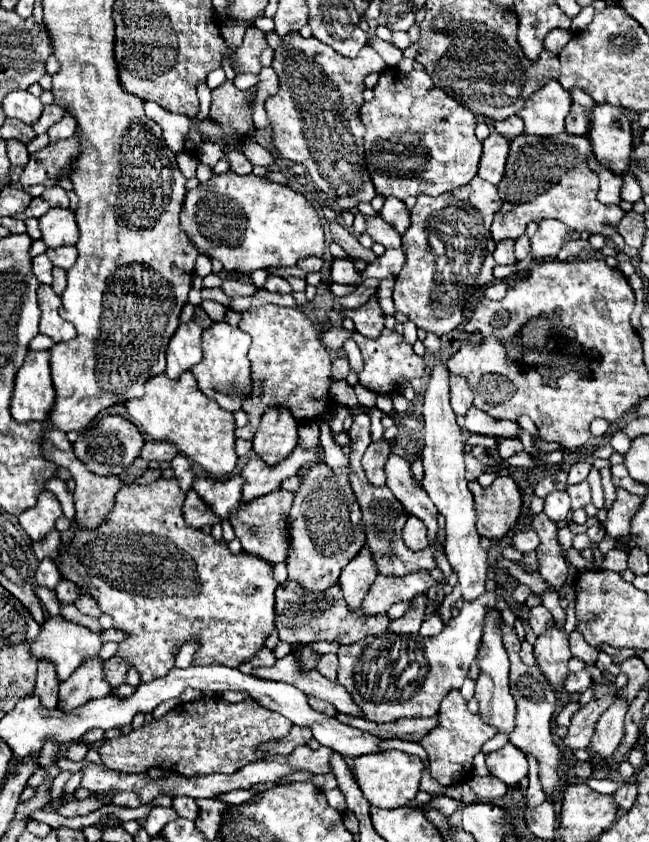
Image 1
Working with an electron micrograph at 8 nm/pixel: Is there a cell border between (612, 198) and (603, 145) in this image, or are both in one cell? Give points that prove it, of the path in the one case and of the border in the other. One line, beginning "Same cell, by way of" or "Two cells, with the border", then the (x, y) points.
Two cells, with the border (593, 155), (596, 157), (597, 163), (600, 163), (601, 167), (605, 168), (605, 171), (610, 171), (619, 174)

